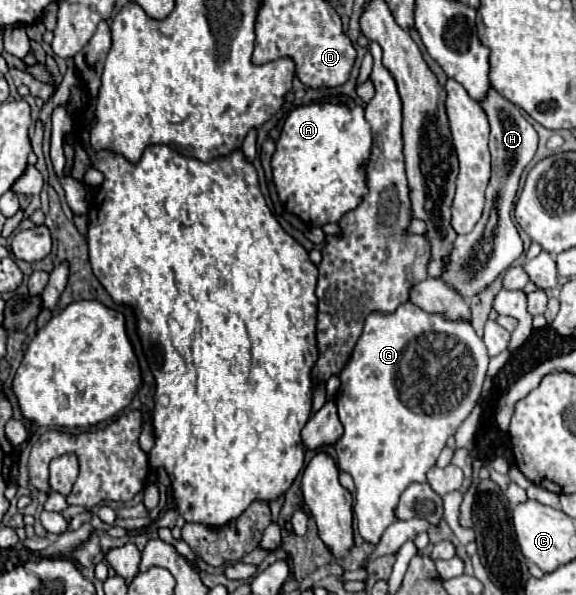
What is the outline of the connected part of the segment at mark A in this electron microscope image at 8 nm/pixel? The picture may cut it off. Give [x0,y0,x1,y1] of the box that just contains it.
[272,103,374,227]

